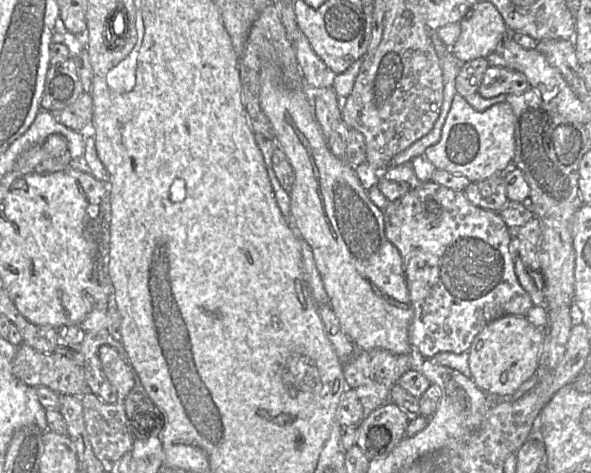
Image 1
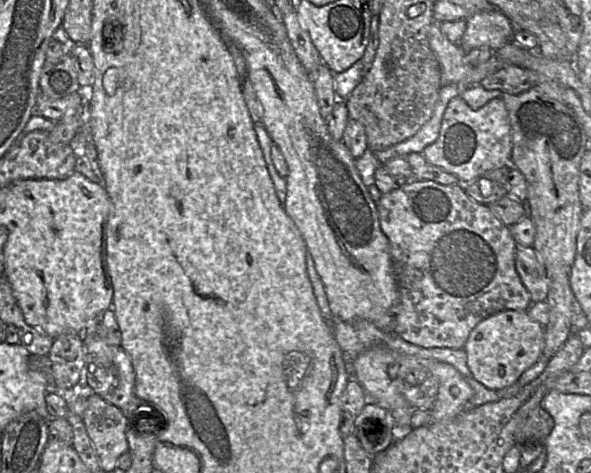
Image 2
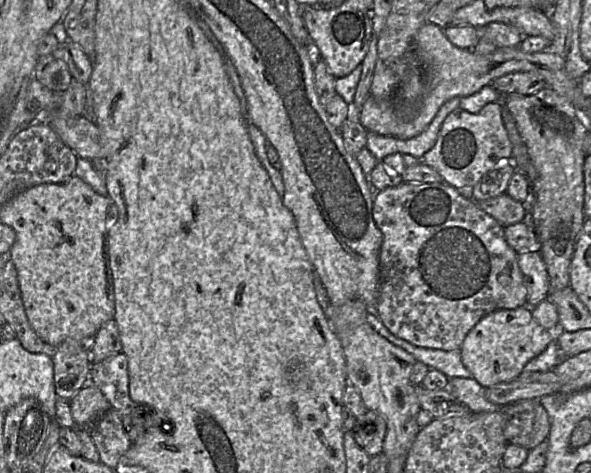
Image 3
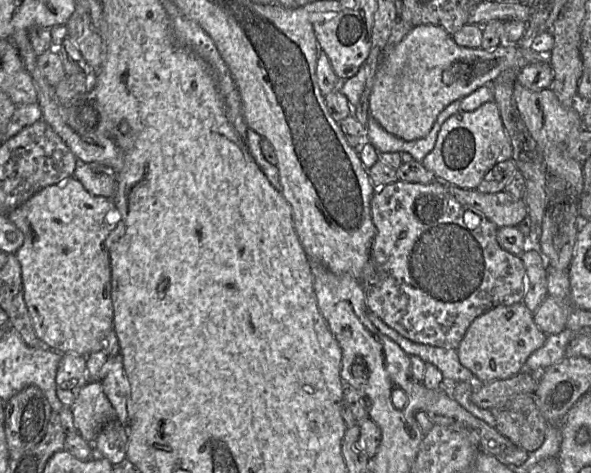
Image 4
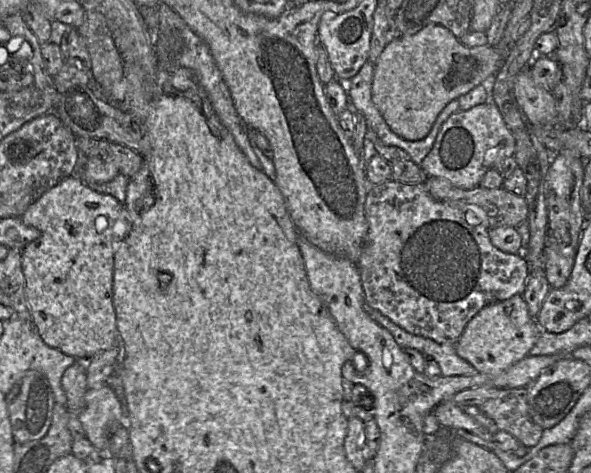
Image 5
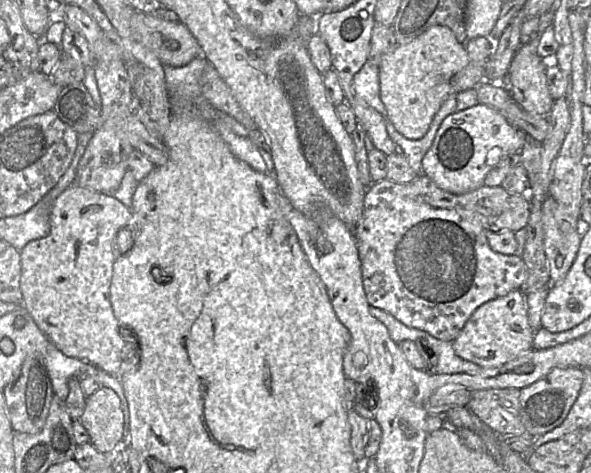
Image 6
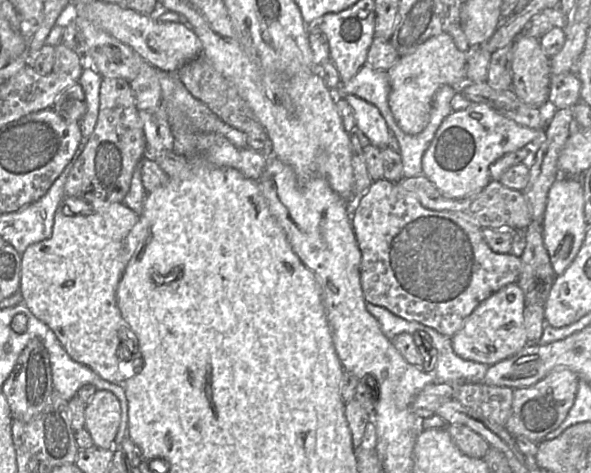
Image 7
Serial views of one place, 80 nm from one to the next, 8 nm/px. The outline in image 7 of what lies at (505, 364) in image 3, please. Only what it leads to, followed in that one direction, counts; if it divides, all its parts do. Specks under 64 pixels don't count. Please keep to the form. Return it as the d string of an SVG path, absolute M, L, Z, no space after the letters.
M510 283L484 300L451 337L454 352L461 358L486 365L508 359L529 344L524 326L525 298L516 283Z

